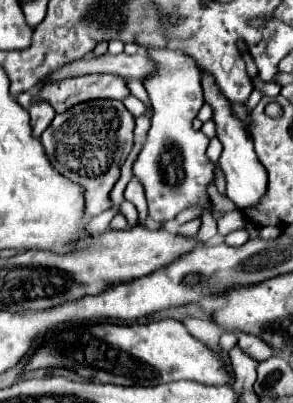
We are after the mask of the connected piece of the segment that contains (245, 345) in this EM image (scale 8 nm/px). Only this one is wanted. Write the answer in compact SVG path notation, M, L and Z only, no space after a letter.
M239 334L239 342L237 344L241 344L241 350L247 352L257 362L263 362L263 360L273 356L273 348L269 344L263 344L263 340L259 340L259 336Z

